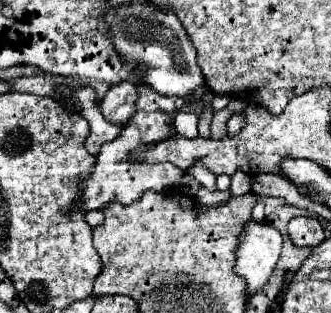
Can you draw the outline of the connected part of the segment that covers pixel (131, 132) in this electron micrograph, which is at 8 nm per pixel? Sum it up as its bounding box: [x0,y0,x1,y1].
[81,77,183,211]

